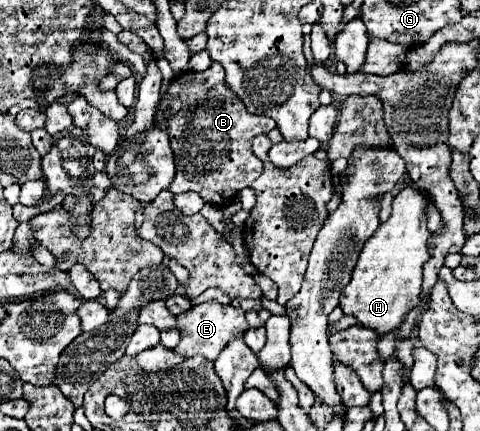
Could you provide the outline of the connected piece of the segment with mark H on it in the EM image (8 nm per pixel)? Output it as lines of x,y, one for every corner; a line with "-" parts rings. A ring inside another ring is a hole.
407,185
393,199
391,217
379,225
379,229
365,243
359,261
353,269
353,277
349,285
341,293
341,309
345,315
357,317
359,325
373,329
379,337
395,331
403,317
407,317
407,309
415,309
419,305
421,293
421,267
429,259
427,249
427,207
425,193
419,193
417,187

